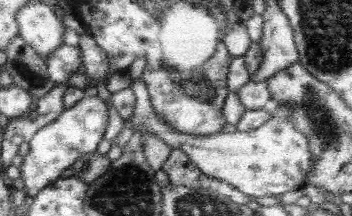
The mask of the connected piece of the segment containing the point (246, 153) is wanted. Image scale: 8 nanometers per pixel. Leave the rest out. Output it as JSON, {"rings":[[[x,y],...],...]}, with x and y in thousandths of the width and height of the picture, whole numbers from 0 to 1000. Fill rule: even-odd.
{"rings":[[[392,361],[366,398],[386,454],[381,519],[369,542],[378,597],[406,606],[412,630],[435,616],[469,644],[491,694],[517,694],[545,745],[599,824],[619,824],[659,852],[685,889],[722,917],[787,907],[821,880],[866,866],[875,796],[886,769],[886,708],[875,690],[866,616],[844,602],[827,565],[827,514],[815,486],[776,481],[776,546],[730,602],[707,611],[634,611],[605,630],[537,630],[486,602],[457,546],[446,546],[432,454],[418,435],[418,384]]]}

